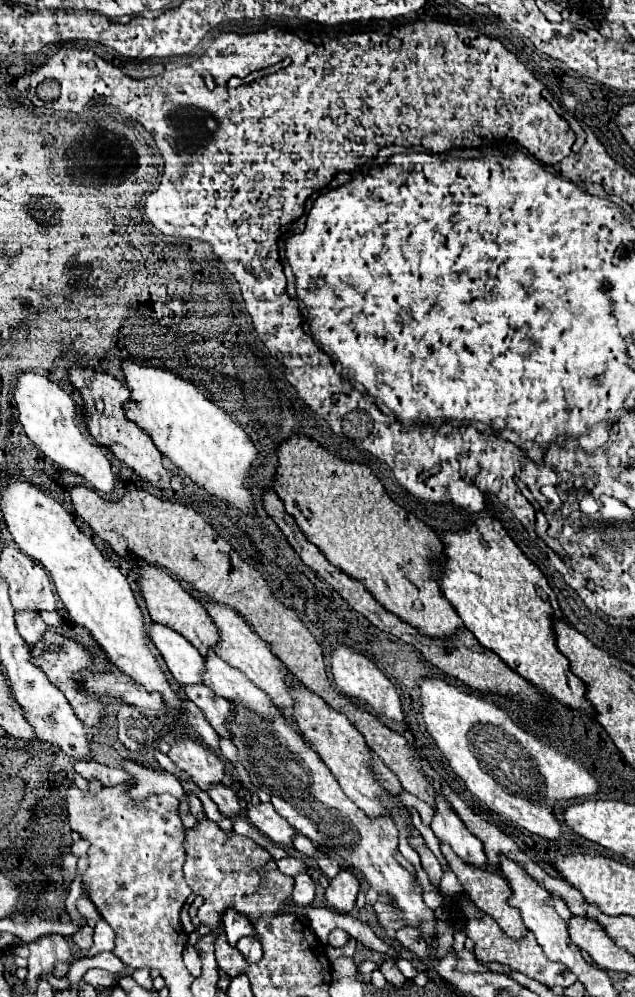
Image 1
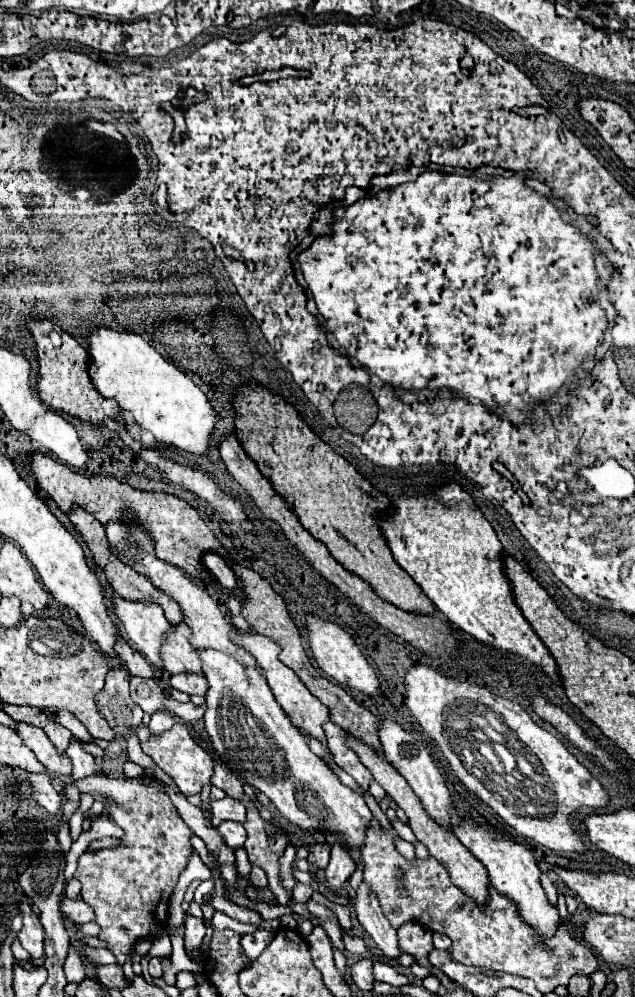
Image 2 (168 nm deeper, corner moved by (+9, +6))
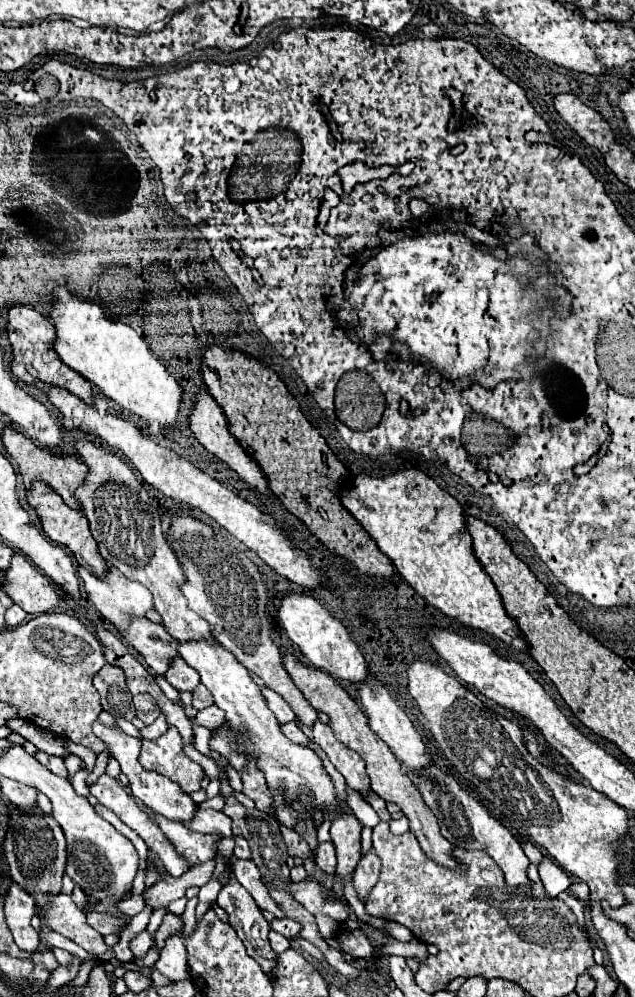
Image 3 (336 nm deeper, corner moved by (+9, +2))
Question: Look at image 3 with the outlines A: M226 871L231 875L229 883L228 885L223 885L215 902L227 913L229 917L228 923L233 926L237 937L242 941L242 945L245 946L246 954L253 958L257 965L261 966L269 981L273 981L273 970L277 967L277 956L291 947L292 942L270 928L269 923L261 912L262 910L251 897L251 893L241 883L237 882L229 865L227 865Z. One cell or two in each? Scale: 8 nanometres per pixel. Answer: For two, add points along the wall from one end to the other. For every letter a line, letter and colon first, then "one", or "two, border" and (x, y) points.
A: two, border (270, 928), (267, 939), (270, 947), (277, 955)

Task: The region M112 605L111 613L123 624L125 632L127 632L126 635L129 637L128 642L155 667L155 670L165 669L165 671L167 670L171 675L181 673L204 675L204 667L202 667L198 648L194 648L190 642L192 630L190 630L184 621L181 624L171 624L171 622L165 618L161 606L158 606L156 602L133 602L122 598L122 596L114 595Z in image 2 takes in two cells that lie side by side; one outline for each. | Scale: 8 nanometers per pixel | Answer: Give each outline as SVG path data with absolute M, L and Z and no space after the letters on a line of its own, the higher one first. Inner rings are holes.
M114 595L113 613L123 624L128 642L155 667L163 670L161 647L174 627L156 602L133 602Z
M183 621L181 624L176 624L167 635L166 640L161 647L161 657L164 663L165 671L171 675L189 673L204 675L204 667L202 667L201 658L198 648L194 648L190 642L192 630Z

